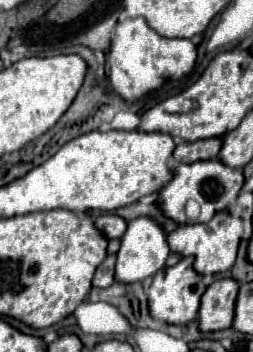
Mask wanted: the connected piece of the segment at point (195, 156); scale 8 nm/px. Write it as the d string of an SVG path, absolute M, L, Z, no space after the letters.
M212 137L212 141L178 141L174 149L174 161L178 159L180 163L194 163L200 159L216 159L222 149L222 139Z

